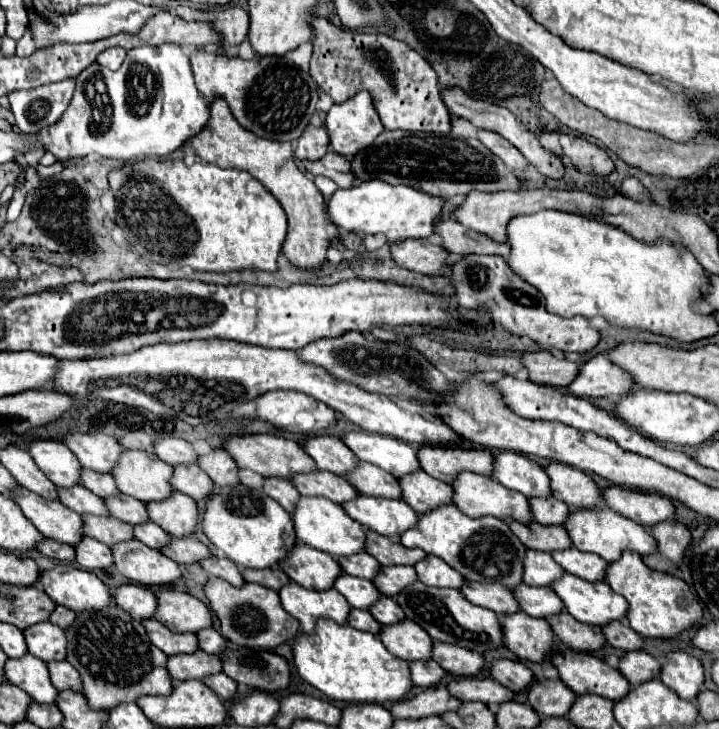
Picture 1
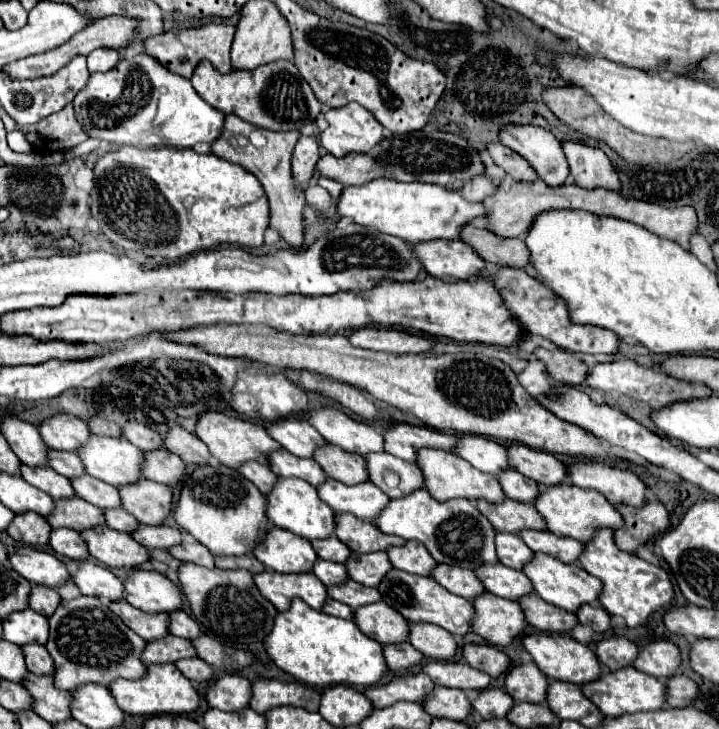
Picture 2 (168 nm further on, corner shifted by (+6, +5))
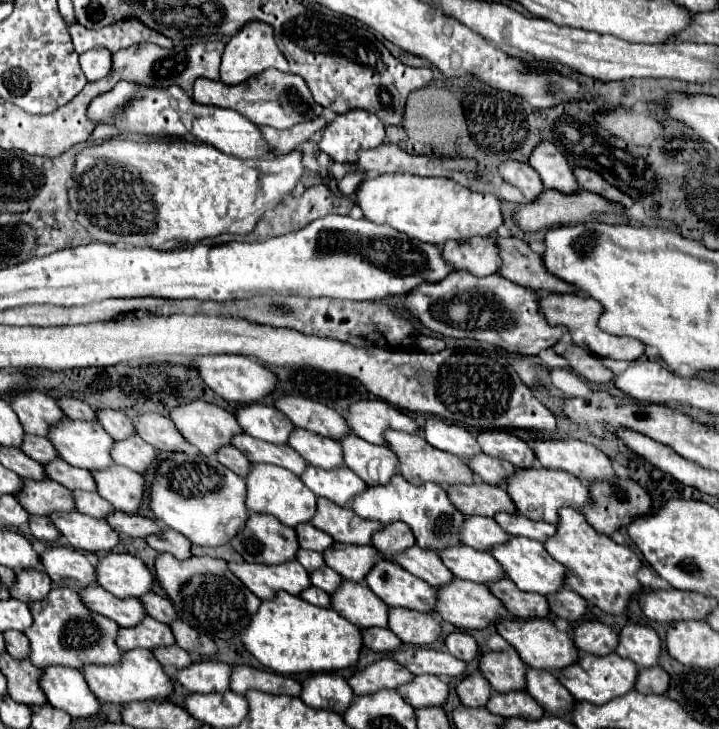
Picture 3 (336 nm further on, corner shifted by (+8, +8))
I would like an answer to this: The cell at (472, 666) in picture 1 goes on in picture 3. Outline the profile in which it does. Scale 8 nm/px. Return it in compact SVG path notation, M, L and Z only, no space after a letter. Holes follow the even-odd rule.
M399 606L389 608L387 628L397 634L401 642L415 646L433 644L441 634L441 626L435 616L421 614L417 610L401 610Z

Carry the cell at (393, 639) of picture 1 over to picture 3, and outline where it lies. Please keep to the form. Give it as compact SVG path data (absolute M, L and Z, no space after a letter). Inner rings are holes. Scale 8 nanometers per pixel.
M343 580L331 594L331 608L357 628L387 628L387 606L367 586Z

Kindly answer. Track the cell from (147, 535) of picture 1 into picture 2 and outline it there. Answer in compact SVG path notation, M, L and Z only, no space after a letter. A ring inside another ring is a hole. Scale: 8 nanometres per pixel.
M107 509L105 511L105 519L107 525L115 531L123 531L123 533L133 533L141 523L135 521L135 517L131 517L125 509Z

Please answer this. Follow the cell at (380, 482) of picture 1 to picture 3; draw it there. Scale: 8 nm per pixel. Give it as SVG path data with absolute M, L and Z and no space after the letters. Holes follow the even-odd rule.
M293 428L293 434L289 436L287 442L295 452L301 454L301 458L305 458L307 464L317 466L317 468L325 468L325 470L333 470L343 466L343 452L337 440L329 440L325 436L313 434L309 430L301 430L301 428Z

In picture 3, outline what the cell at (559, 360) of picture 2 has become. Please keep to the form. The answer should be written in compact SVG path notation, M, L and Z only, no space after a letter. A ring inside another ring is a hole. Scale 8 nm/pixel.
M575 346L575 354L567 356L567 360L571 362L571 368L583 376L585 380L589 382L595 382L595 384L605 384L605 382L611 382L613 380L613 372L609 368L603 366L601 358L595 356L593 352L589 352L587 348L581 348L581 346Z

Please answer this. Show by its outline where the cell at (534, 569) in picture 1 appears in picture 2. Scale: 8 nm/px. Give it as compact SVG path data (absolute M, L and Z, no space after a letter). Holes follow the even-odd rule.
M497 533L495 545L497 545L499 561L517 571L521 571L521 567L527 565L527 561L531 561L531 557L535 557L535 553L521 541L519 535Z

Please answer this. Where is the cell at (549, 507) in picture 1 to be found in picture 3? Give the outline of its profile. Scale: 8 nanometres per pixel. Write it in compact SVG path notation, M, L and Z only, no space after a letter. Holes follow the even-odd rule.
M477 454L477 458L467 458L465 464L473 470L473 474L477 478L481 478L483 482L487 484L493 484L493 486L503 486L505 484L505 476L509 476L515 468L501 460L501 458L493 458L493 456L487 456L487 454Z

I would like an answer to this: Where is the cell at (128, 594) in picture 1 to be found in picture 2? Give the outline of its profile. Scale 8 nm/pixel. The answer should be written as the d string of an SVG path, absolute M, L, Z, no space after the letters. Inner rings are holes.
M83 563L73 573L73 583L81 589L83 595L99 597L103 603L113 603L113 601L125 599L123 581L119 577L115 577L109 569L93 565L93 563Z

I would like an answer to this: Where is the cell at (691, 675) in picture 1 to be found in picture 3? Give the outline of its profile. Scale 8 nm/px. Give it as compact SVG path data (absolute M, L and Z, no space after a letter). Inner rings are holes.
M627 624L619 632L619 644L615 654L633 660L639 668L655 666L661 654L661 640L653 628Z

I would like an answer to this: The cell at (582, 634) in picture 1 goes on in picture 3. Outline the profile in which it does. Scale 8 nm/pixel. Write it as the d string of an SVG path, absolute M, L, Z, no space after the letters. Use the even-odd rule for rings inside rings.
M509 578L491 582L491 584L487 584L487 588L517 618L523 618L523 620L547 618L547 614L549 614L549 604L543 596L517 590L517 586L513 586L513 582L509 582Z

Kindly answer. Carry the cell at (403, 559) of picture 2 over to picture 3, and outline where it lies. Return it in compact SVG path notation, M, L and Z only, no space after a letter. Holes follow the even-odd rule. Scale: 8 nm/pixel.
M393 522L389 526L383 526L383 530L379 530L377 534L373 534L371 544L383 552L387 558L391 558L393 554L411 548L415 544L415 536L411 532L411 528L403 522Z

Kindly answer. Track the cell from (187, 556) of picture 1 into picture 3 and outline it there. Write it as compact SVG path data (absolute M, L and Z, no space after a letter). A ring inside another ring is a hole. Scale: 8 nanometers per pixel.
M111 512L105 516L107 524L121 536L131 538L145 538L149 534L157 534L159 528L155 520L139 516L139 514L123 514L123 512Z

